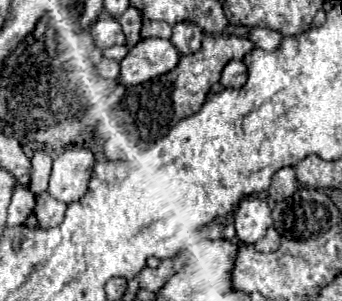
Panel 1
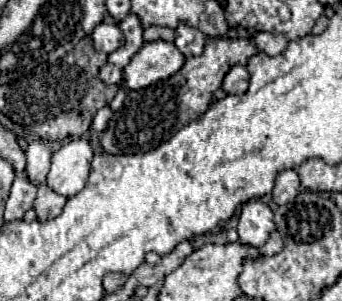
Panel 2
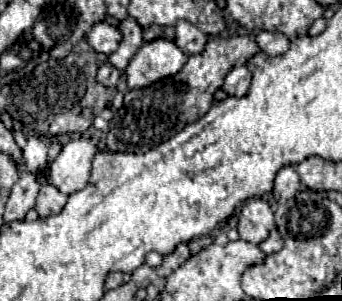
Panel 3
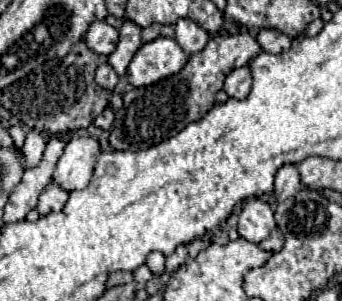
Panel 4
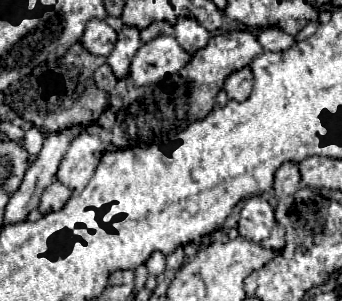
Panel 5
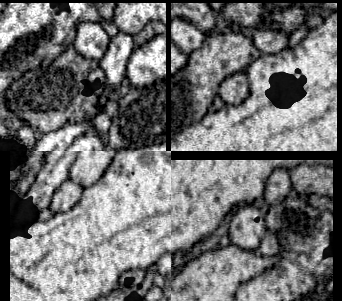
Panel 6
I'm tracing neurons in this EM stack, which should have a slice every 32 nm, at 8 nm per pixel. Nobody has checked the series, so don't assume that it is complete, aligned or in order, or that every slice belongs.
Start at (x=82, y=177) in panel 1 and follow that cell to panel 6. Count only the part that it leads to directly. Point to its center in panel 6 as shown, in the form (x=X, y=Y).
(x=95, y=155)

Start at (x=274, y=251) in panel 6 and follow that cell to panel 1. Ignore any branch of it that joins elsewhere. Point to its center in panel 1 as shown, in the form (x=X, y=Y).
(x=270, y=243)

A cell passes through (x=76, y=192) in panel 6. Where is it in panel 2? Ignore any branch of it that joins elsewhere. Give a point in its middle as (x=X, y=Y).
(x=48, y=205)

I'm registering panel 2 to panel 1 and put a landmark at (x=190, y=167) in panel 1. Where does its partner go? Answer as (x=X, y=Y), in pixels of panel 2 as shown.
(x=193, y=172)

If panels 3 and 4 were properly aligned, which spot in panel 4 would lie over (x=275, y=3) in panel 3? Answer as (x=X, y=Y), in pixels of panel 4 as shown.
(x=275, y=3)

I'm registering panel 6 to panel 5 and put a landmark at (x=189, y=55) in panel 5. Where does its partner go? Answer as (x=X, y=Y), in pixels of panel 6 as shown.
(x=183, y=58)

